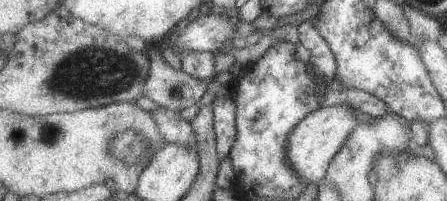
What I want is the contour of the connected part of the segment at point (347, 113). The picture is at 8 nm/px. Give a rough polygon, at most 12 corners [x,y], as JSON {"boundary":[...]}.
{"boundary":[[348,104],[307,114],[288,136],[304,184],[325,178],[360,124]]}

